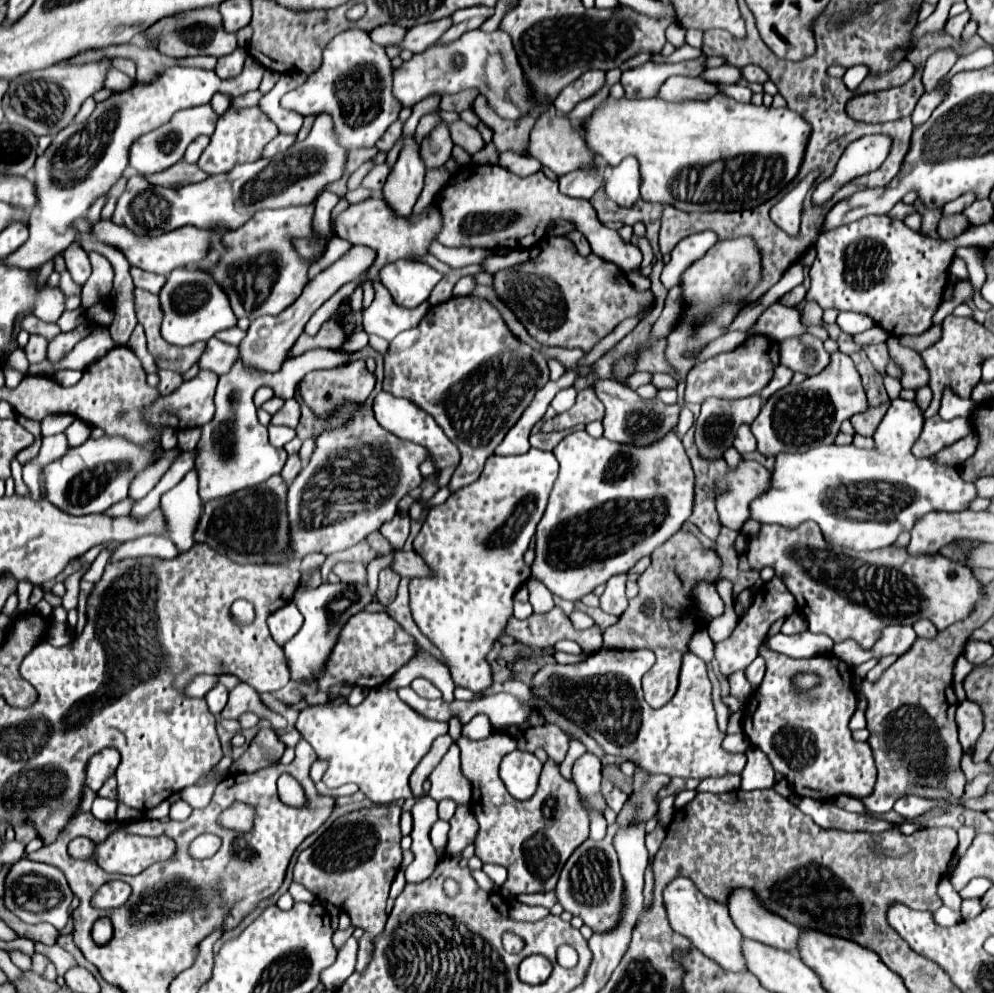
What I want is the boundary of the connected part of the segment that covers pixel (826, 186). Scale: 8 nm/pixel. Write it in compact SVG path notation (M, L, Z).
M871 134L851 142L832 176L813 190L811 202L817 206L829 202L833 194L855 176L863 176L867 172L877 170L885 162L889 150L891 150L891 140L887 138L887 134Z

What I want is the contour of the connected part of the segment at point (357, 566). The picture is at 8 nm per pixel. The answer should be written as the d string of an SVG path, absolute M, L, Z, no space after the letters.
M339 562L333 572L347 584L363 584L367 580L367 568L361 562Z

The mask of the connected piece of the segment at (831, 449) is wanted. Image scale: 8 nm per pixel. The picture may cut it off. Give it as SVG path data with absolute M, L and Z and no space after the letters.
M897 398L897 400L891 400L873 436L875 450L863 450L853 444L849 446L831 444L831 446L817 446L807 452L777 454L775 466L771 472L769 490L751 502L751 520L757 520L759 524L777 524L789 530L793 530L795 526L807 520L815 520L831 544L849 546L853 550L875 550L875 548L891 546L903 530L911 530L915 520L927 512L967 510L969 502L977 496L975 486L969 482L963 482L955 466L939 466L927 458L915 458L911 454L911 446L919 438L923 424L923 411L915 402Z

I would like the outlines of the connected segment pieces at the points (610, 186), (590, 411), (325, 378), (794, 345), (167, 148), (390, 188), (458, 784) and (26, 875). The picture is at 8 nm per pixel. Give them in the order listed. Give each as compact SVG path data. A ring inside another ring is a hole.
M633 156L625 158L605 176L605 190L609 198L623 208L631 208L639 200L639 186L641 186L641 174L639 164Z
M587 386L585 390L581 390L577 394L577 402L571 410L557 414L551 420L545 420L541 424L541 432L555 432L555 430L565 430L565 428L573 428L577 424L589 424L595 420L601 420L605 414L605 406L603 402L597 398L595 388Z
M363 360L345 364L345 366L337 366L337 368L329 368L329 370L313 370L299 384L305 402L319 416L325 416L325 414L333 412L343 400L347 400L351 404L367 400L367 396L371 394L373 386L375 386L375 376L367 370L367 366L365 366Z
M809 334L801 338L787 338L779 342L779 346L781 346L781 364L805 376L819 374L831 362L831 356L825 352L823 342Z
M209 104L205 106L197 106L197 108L189 108L189 110L181 110L177 112L165 126L159 126L157 130L141 136L133 148L131 148L131 160L129 164L143 176L147 174L157 174L163 172L167 168L171 168L175 162L179 162L187 150L187 146L201 134L211 136L215 130L215 122L217 122L217 114L213 112L213 108Z
M405 138L405 146L383 186L383 200L399 214L399 218L409 218L411 210L423 190L425 164L419 156L419 144L415 138Z
M453 746L453 748L451 748L451 752L447 752L443 756L443 760L431 772L429 796L437 802L443 798L453 798L457 804L465 804L469 800L471 788L469 788L469 780L461 772L459 748L457 746Z
M21 858L19 862L13 864L11 872L7 874L5 880L5 906L23 922L27 924L39 924L39 922L49 922L57 930L63 930L69 914L71 914L71 900L73 892L67 884L65 874L51 864L41 864L33 862L29 858Z

